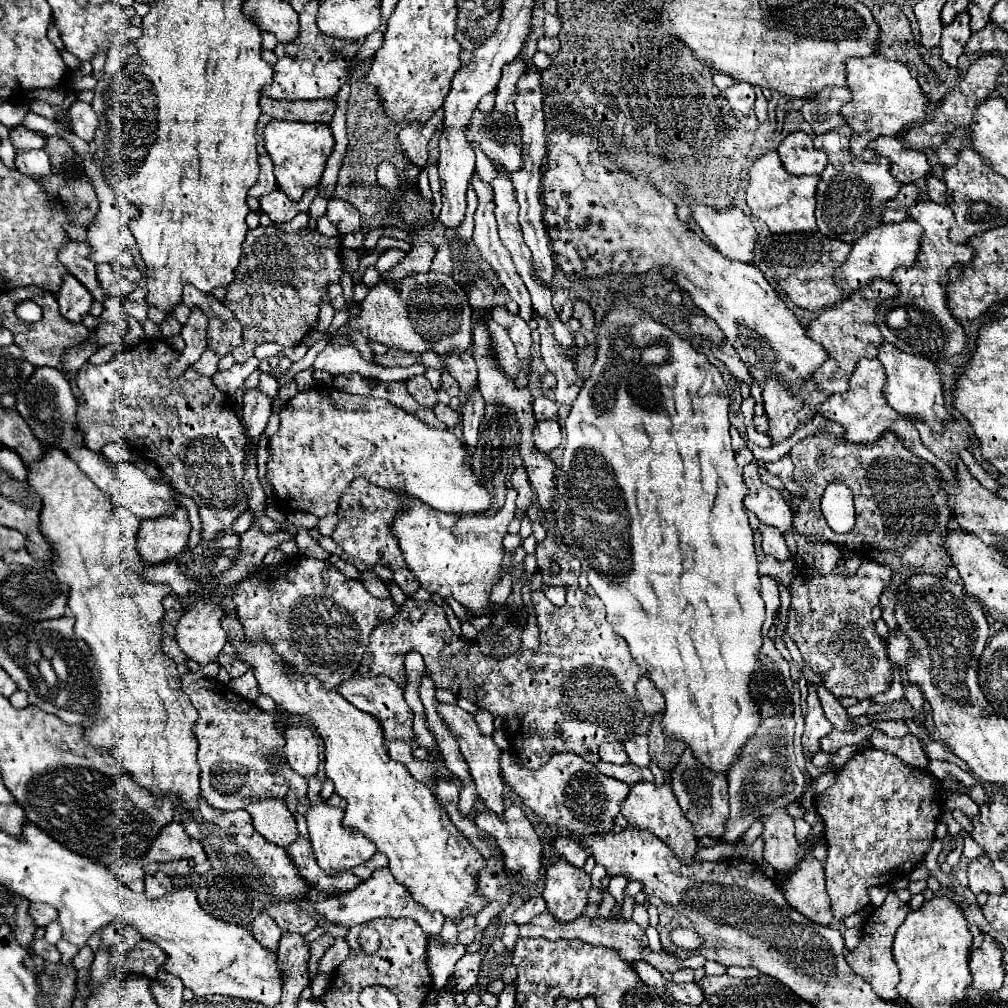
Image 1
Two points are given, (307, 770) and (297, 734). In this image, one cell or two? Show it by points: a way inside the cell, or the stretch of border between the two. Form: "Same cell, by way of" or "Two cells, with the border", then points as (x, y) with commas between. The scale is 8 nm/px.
Same cell, by way of (311, 758), (306, 748)

